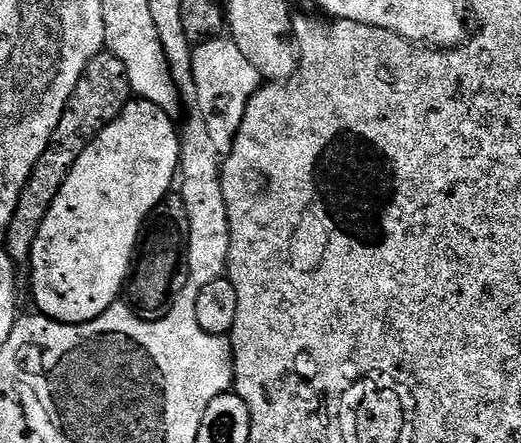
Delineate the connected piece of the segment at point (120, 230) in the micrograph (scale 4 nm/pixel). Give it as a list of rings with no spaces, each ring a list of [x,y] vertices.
[[[131,99],[115,121],[108,123],[80,159],[72,167],[64,187],[56,195],[48,215],[40,223],[28,272],[34,288],[34,305],[41,316],[65,325],[88,323],[123,296],[124,286],[130,275],[130,263],[134,260],[134,248],[142,230],[142,224],[166,194],[175,188],[179,176],[181,143],[180,129],[175,118],[169,117],[160,107],[147,101]]]

